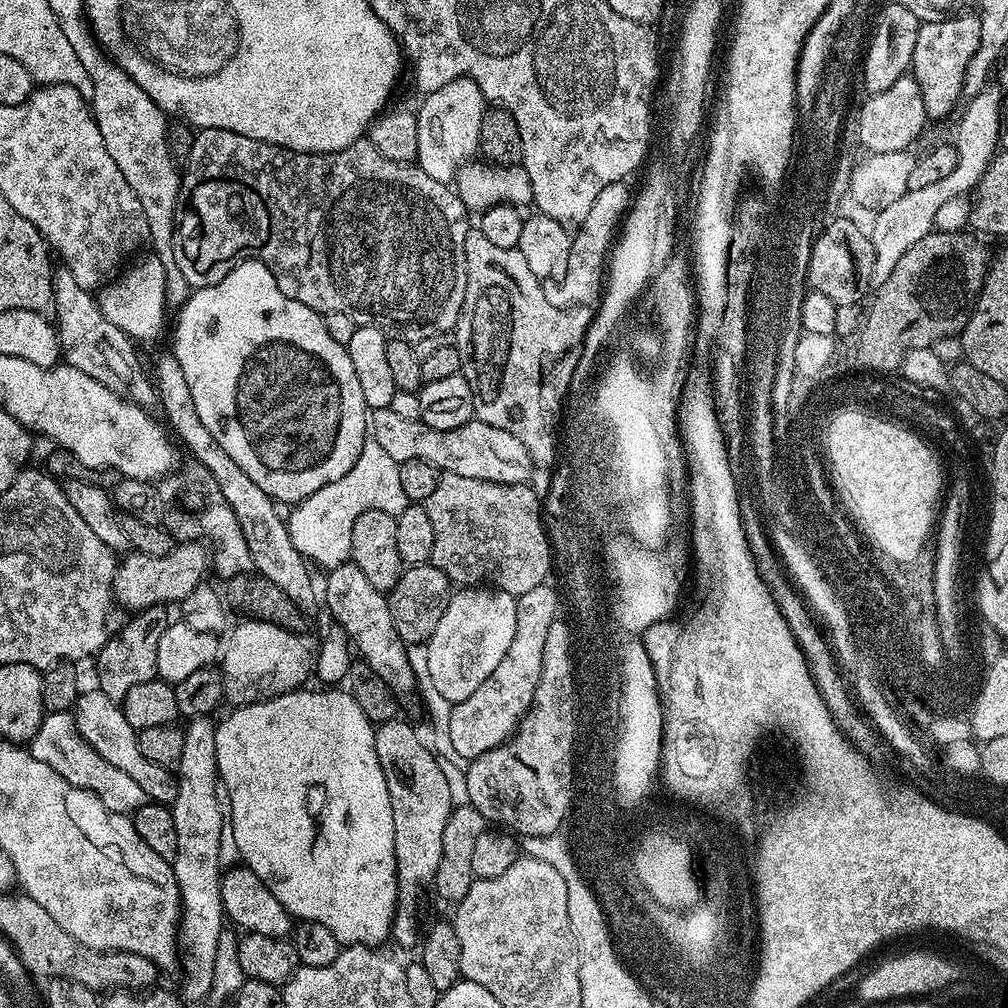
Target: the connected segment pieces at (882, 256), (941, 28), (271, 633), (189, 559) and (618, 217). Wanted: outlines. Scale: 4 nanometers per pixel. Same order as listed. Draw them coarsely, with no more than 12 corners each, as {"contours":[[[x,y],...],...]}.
{"contours":[[[986,86],[961,116],[958,166],[875,213],[871,285],[933,231],[943,203],[971,193],[1000,148],[1002,92]],[[968,10],[921,23],[910,74],[929,117],[965,95],[982,38]],[[244,618],[218,661],[239,706],[303,689],[305,637]],[[180,542],[170,554],[129,551],[112,594],[131,610],[173,602],[205,583],[210,552]],[[623,180],[594,198],[575,229],[554,306],[592,306],[632,202]]]}

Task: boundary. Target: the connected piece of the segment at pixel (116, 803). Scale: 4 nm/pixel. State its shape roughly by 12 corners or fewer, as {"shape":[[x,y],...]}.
{"shape":[[50,712],[30,755],[111,812],[135,814],[149,798],[76,729]]}

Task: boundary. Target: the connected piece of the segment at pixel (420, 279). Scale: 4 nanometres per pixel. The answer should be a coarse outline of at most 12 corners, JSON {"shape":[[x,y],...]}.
{"shape":[[191,137],[189,289],[243,260],[321,314],[455,329],[470,209],[367,138]]}

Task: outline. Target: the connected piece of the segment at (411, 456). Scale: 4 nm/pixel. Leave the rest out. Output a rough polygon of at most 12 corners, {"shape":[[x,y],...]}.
{"shape":[[391,408],[370,436],[394,458],[444,474],[528,484],[531,454],[478,419],[434,430]]}

